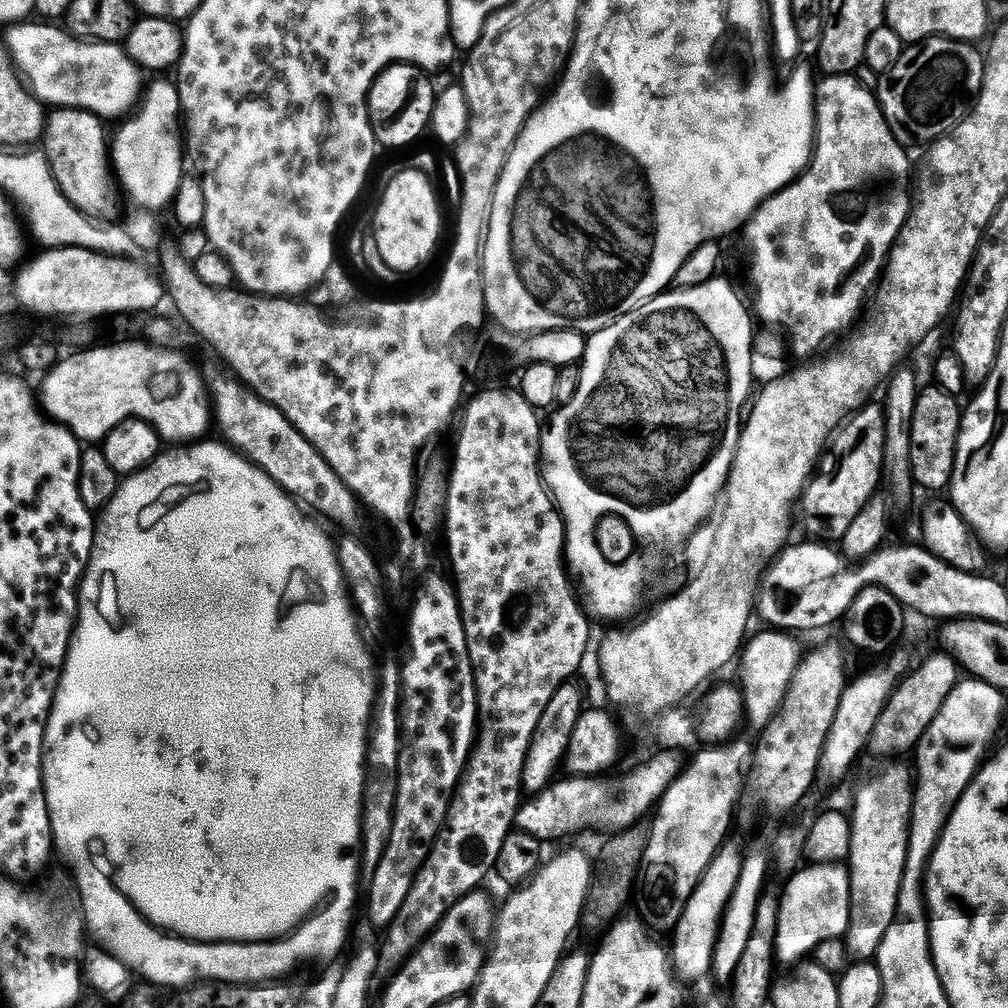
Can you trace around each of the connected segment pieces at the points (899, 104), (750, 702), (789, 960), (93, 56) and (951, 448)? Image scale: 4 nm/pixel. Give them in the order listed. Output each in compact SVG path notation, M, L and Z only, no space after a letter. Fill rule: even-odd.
M935 36L903 49L905 52L897 58L888 76L882 77L880 85L874 88L896 140L905 146L928 146L947 136L968 117L970 101L980 95L984 85L986 56L976 48L979 47L967 40ZM931 88L952 92L952 104L924 104Z
M765 630L755 634L745 643L741 651L740 664L740 691L744 698L748 716L754 719L759 730L768 728L778 711L781 709L795 670L804 656L799 644L793 635L780 630Z
M840 864L807 867L801 867L791 877L793 880L789 882L788 889L780 896L780 917L774 947L774 956L779 963L781 960L784 964L795 965L811 957L822 942L841 939L848 931L851 920L851 878L847 867Z
M16 22L5 32L4 39L11 61L27 82L38 101L52 108L78 108L92 112L102 120L123 117L136 102L134 87L138 84L139 69L127 56L127 51L117 43L83 41L71 36L63 27L48 22Z
M939 386L925 387L919 393L914 406L912 429L910 434L910 454L912 455L912 477L915 483L932 494L940 492L952 483L954 458L960 433L962 404L955 395Z

